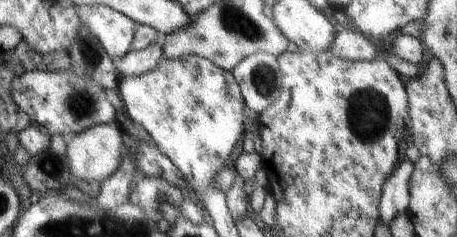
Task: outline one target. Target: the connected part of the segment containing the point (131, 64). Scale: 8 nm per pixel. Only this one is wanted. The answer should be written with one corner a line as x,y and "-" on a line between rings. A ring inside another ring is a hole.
154,44
146,48
146,51
132,50
122,56
122,61
116,64
117,72
120,79
139,76
155,67
158,67
158,62
162,59
162,45

